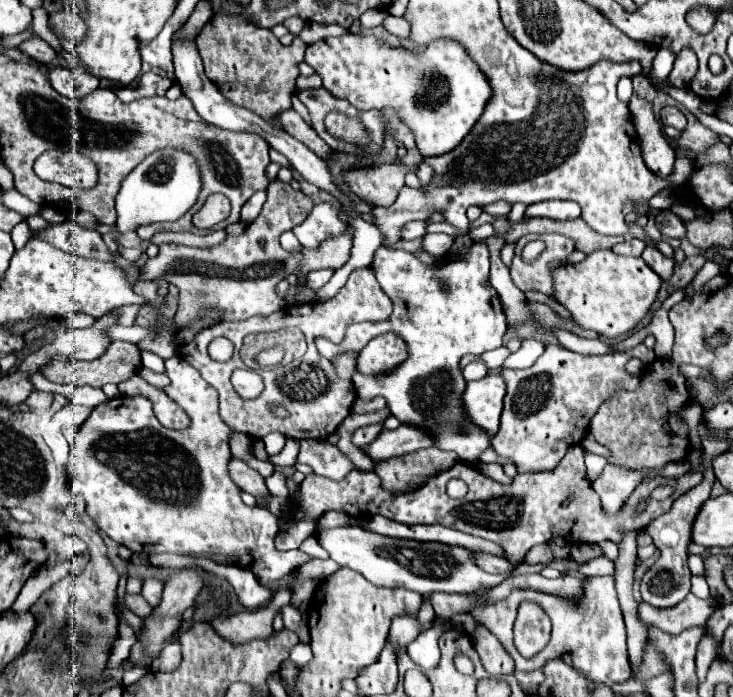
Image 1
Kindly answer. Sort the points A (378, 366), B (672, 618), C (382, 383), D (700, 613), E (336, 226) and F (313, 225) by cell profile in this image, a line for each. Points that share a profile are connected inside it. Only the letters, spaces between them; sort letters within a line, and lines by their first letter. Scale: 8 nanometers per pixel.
A
B D
C
E F

